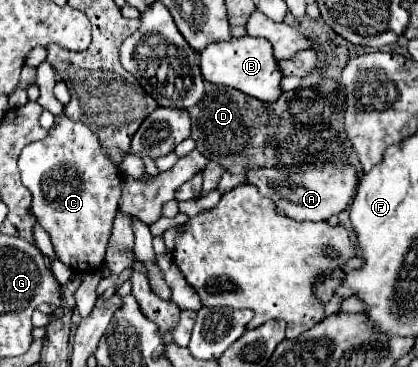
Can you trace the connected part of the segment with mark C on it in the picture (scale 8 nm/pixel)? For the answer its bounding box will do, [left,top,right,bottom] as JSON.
[19,112,123,274]

